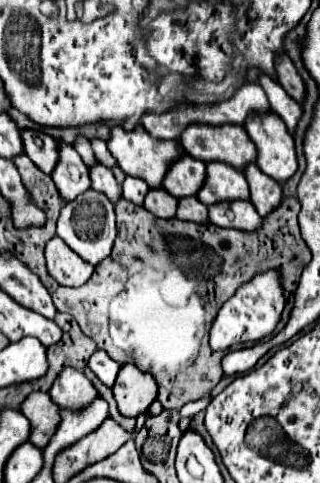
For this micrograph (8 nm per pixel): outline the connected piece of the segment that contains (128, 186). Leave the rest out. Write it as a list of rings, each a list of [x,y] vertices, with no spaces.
[[[126,177],[124,181],[124,199],[136,203],[136,205],[144,205],[144,195],[148,193],[148,185],[142,179],[134,179],[134,177]]]

